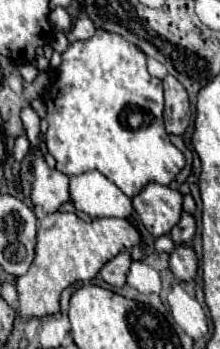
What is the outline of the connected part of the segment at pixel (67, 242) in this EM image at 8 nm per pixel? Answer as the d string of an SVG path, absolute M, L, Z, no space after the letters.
M74 212L46 214L38 224L36 256L30 270L16 280L20 314L42 318L60 310L60 294L74 282L92 280L100 268L116 254L140 244L136 226L126 218L96 218L92 222L80 220Z

